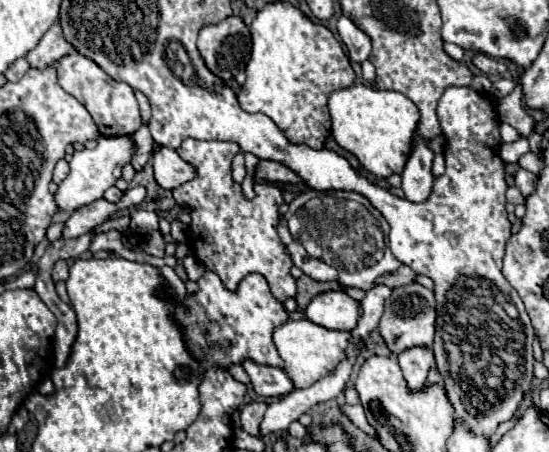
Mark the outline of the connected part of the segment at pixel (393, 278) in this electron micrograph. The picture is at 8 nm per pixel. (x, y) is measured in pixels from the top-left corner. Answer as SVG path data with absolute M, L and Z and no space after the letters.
M400 265L394 273L386 273L386 275L378 277L376 283L382 283L382 285L388 285L390 289L394 289L394 287L402 287L402 285L414 281L414 275L416 275L416 273L414 273L410 267Z

